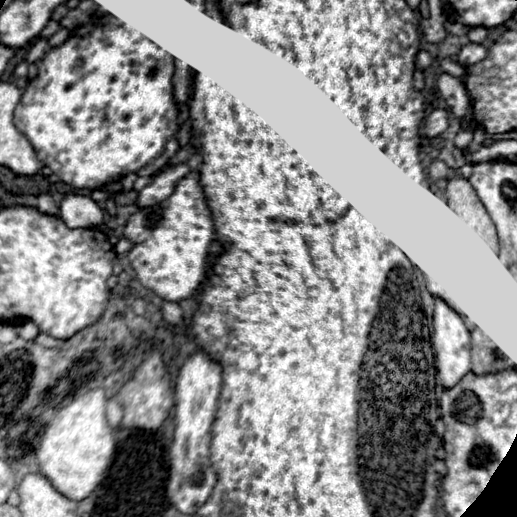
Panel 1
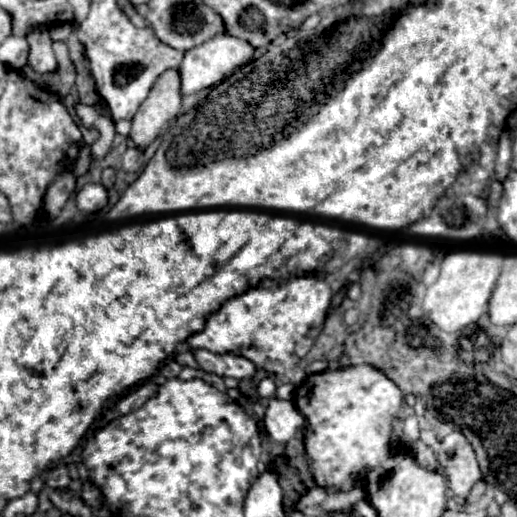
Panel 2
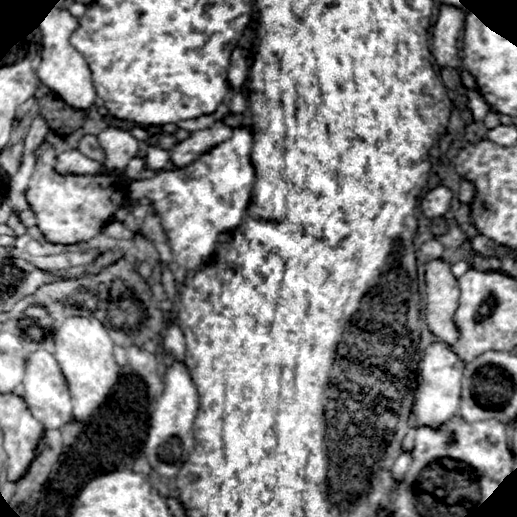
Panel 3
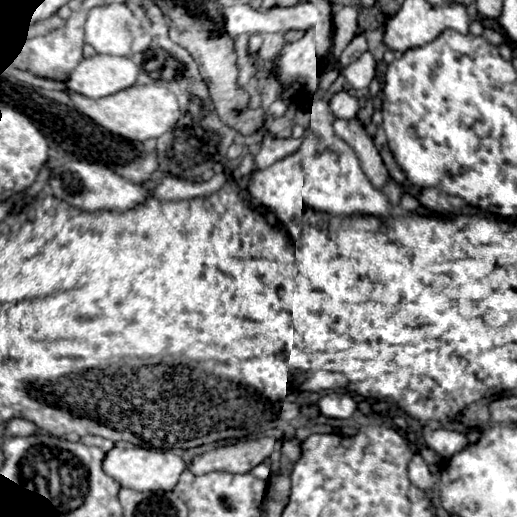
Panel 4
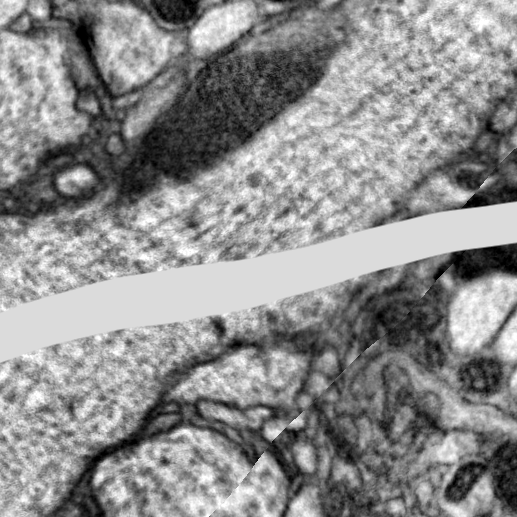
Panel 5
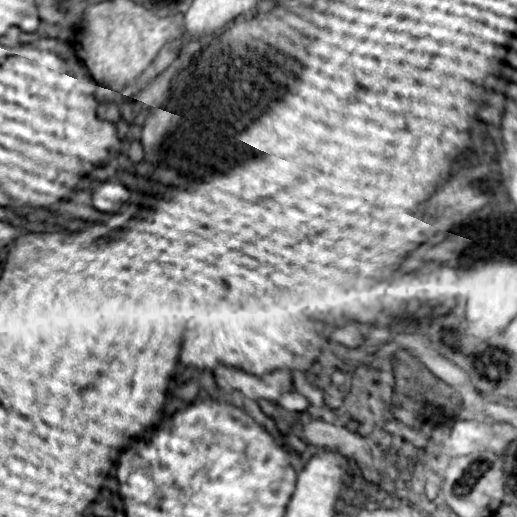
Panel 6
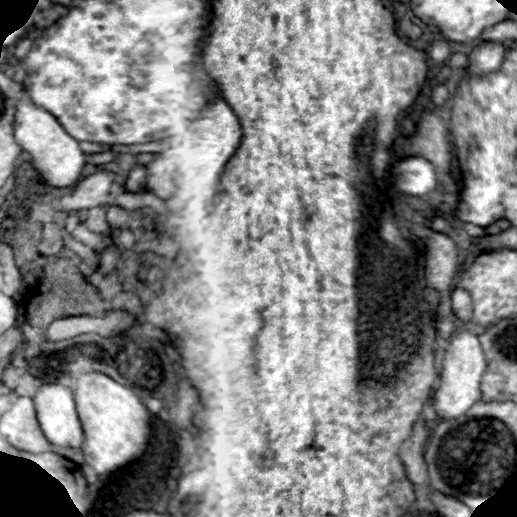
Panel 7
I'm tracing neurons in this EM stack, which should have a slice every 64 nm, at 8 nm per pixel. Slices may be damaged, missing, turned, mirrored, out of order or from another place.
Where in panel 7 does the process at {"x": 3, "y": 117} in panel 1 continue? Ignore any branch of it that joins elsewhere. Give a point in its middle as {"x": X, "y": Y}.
{"x": 53, "y": 154}

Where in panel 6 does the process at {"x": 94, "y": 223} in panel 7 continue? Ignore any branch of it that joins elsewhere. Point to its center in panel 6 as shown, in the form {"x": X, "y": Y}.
{"x": 340, "y": 417}

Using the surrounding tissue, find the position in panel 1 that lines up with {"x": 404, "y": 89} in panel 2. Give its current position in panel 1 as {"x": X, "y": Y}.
{"x": 318, "y": 492}

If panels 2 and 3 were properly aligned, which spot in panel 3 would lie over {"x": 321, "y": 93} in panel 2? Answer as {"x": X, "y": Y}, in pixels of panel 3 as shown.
{"x": 337, "y": 433}

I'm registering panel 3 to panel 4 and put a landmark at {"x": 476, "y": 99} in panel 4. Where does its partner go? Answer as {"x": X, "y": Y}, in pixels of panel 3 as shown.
{"x": 138, "y": 24}

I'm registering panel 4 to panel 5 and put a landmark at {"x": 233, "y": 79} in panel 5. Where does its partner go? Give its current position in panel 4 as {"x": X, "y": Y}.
{"x": 160, "y": 420}

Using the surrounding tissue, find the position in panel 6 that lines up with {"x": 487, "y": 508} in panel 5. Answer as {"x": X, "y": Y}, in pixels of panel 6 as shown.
{"x": 494, "y": 504}

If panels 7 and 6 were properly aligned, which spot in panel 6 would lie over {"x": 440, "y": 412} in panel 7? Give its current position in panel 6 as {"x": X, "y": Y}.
{"x": 258, "y": 1}

